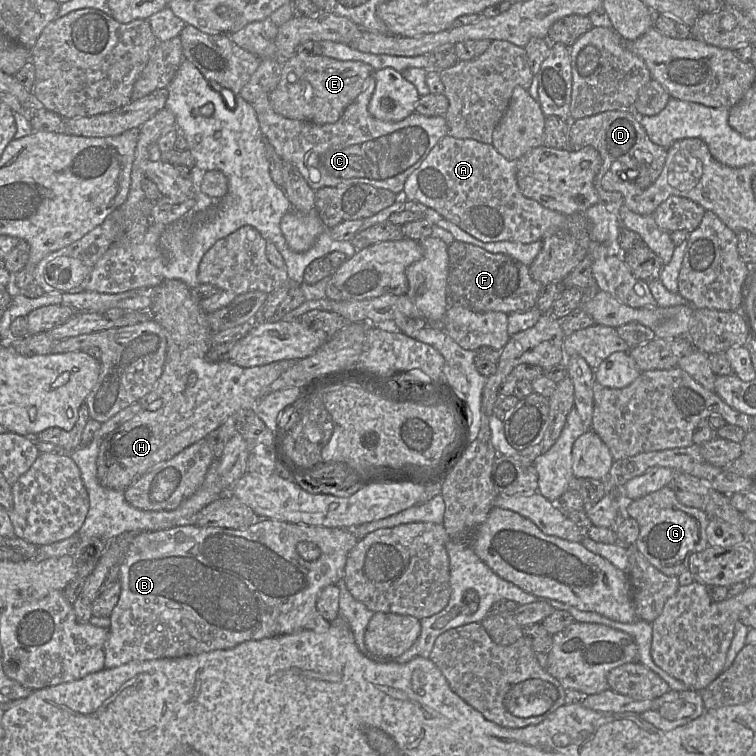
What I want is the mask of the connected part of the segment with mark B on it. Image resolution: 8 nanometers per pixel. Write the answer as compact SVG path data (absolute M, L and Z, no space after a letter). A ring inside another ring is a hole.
M261 519L258 523L246 529L185 525L161 531L141 532L133 539L120 566L118 582L121 585L121 592L119 600L109 617L111 624L104 645L104 667L110 669L132 661L181 658L215 650L227 650L247 641L292 634L301 630L324 632L330 627L330 622L324 619L316 608L318 596L325 587L336 584L344 578L348 555L358 541L359 539L352 532L344 528L294 524L274 519ZM301 541L317 544L321 549L320 557L314 561L306 561L301 558L296 550L297 544Z

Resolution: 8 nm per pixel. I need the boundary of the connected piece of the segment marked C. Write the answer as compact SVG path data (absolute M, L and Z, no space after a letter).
M371 75L367 79L367 87L348 105L339 120L329 124L290 119L276 113L270 103L270 93L262 93L251 104L256 111L260 129L266 140L282 160L292 163L299 170L313 190L326 186L365 183L399 195L404 190L409 175L420 166L435 144L447 135L447 122L444 116L428 117L417 112L398 122L376 119L368 111L375 84L375 79Z

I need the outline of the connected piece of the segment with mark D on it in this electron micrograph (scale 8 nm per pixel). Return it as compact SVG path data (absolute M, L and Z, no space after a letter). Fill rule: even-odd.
M618 110L571 119L568 123L568 146L572 151L592 146L599 152L602 165L594 179L594 186L600 201L606 207L606 204L622 204L623 202L623 195L620 192L608 191L603 188L602 179L607 172L615 171L623 180L632 181L640 189L647 189L661 174L667 158L667 149L656 145L649 139L634 113ZM631 170L634 170L634 175L630 172Z

